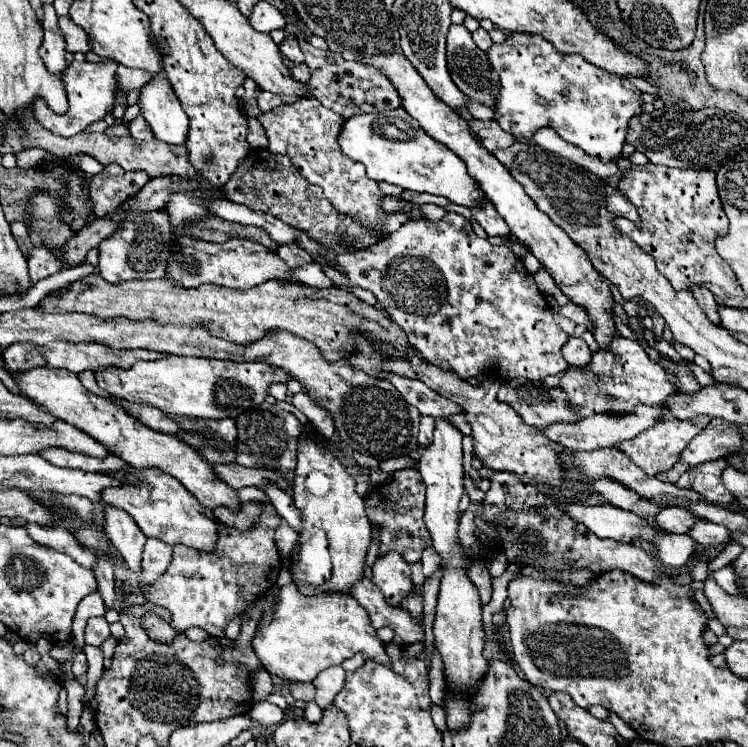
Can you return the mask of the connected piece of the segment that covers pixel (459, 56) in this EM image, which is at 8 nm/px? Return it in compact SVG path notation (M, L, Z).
M450 25L450 31L448 31L448 71L452 75L452 81L464 95L492 107L492 99L496 99L496 91L500 91L500 79L498 79L496 71L492 71L492 65L488 63L486 53L476 47L476 43L470 37L470 31L464 25Z

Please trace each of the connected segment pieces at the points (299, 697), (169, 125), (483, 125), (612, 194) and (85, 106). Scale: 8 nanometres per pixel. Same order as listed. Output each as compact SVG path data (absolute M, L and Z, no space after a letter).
M290 683L290 695L296 701L312 701L314 699L314 685L312 683Z
M160 71L148 85L142 87L140 107L144 119L150 123L158 141L170 145L184 145L188 135L188 117L180 107L164 71Z
M492 119L492 121L468 121L468 127L472 127L474 135L480 139L480 143L488 149L500 149L500 147L510 147L516 139L512 135L508 135L506 131L500 131L500 125Z
M606 187L606 195L608 195L608 211L616 217L626 217L630 219L632 223L640 223L638 215L636 215L636 207L632 207L632 203L628 203L628 199L624 199L624 195L618 191L618 189L612 189L612 187Z
M74 61L64 73L62 79L66 83L66 93L68 93L68 103L70 109L66 115L56 115L54 111L48 111L48 105L38 99L36 105L32 105L34 117L50 129L54 135L60 137L72 137L80 131L84 131L88 125L102 121L108 113L112 113L116 105L116 93L118 93L118 81L116 81L116 61L102 61L102 63L88 63L88 61Z

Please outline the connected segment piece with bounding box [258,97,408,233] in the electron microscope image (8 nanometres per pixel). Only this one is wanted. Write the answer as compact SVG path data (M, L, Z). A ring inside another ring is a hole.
M304 97L292 105L278 105L276 109L262 113L258 121L262 123L268 135L270 141L268 151L288 155L296 165L296 169L300 171L300 175L306 177L310 183L320 185L324 189L324 195L340 213L358 219L360 223L366 223L366 227L380 227L384 233L394 233L398 231L400 225L408 221L404 213L386 215L380 207L380 199L384 195L378 189L378 183L368 179L364 167L360 167L358 161L342 155L338 145L338 135L342 129L340 125L346 119L340 117L338 113L326 109L314 97Z

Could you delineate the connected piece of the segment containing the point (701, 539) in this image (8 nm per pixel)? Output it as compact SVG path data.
M700 521L692 531L690 537L700 543L704 549L718 549L732 541L732 531L724 525L716 525L710 521Z

